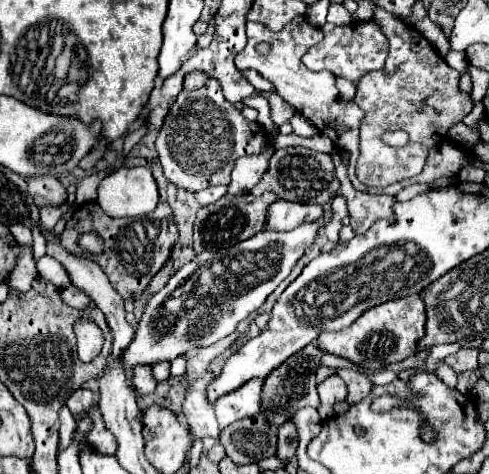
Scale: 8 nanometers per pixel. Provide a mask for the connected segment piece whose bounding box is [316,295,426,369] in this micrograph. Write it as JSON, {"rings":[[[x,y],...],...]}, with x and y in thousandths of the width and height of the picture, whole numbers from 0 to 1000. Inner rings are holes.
{"rings":[[[859,622],[826,627],[814,635],[793,635],[793,643],[773,643],[769,652],[753,652],[753,660],[744,660],[744,669],[736,669],[736,677],[724,677],[716,690],[703,690],[687,707],[654,707],[646,715],[646,724],[654,728],[654,736],[708,753],[708,757],[716,757],[716,762],[724,762],[748,778],[777,778],[793,766],[814,766],[814,762],[851,745],[855,724],[867,711],[867,681],[871,681],[871,643],[867,643],[863,627]]]}

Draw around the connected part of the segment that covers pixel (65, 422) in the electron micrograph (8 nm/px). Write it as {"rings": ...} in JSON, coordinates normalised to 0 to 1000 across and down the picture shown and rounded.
{"rings":[[[131,854],[131,863],[123,863],[123,935],[119,935],[119,956],[127,956],[143,935],[147,935],[147,922],[151,922],[151,909],[155,909],[155,888],[147,884],[139,859]]]}

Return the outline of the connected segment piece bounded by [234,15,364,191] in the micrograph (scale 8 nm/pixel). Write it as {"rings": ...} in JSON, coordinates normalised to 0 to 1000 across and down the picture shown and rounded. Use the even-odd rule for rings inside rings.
{"rings":[[[618,32],[601,36],[577,65],[552,65],[540,53],[524,53],[524,49],[503,49],[503,74],[507,74],[507,95],[483,116],[479,133],[487,146],[524,146],[540,167],[556,171],[564,184],[564,196],[589,213],[609,238],[618,238],[626,251],[634,251],[650,276],[667,289],[675,289],[683,297],[683,306],[708,323],[716,323],[716,340],[712,340],[712,373],[724,390],[724,399],[744,403],[744,390],[728,378],[724,369],[724,348],[730,344],[732,329],[736,327],[732,312],[732,272],[736,259],[744,251],[744,234],[720,217],[708,213],[687,175],[683,175],[683,158],[679,154],[642,154],[634,146],[626,146],[618,137],[618,103],[634,103],[638,95],[658,86],[658,65],[638,57]],[[528,86],[548,86],[556,95],[548,116],[528,116],[524,112],[524,91]]]}

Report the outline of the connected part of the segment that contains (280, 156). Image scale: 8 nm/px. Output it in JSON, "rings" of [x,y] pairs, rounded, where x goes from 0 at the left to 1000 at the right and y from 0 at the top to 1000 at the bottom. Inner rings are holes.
{"rings":[[[589,310],[589,314],[564,319],[556,327],[544,365],[536,369],[532,386],[519,390],[519,399],[511,407],[536,411],[540,403],[560,403],[573,420],[585,420],[585,424],[663,432],[667,424],[675,424],[687,411],[691,395],[695,395],[695,386],[683,373],[683,344],[671,323],[646,323],[646,319],[622,314],[622,310]]]}

